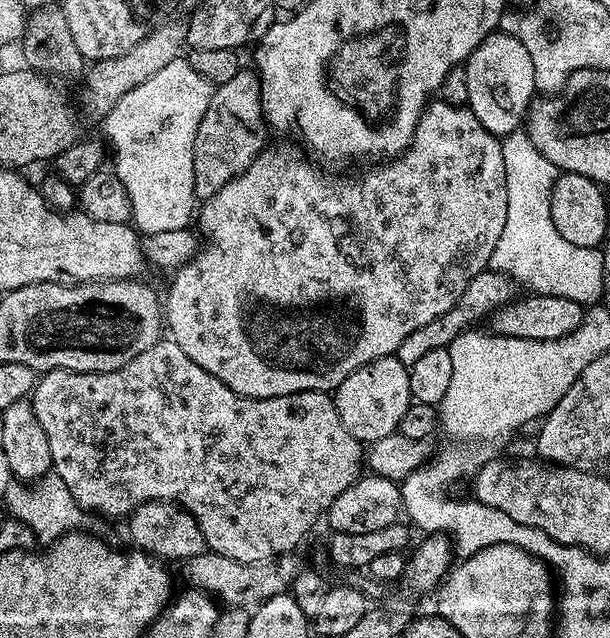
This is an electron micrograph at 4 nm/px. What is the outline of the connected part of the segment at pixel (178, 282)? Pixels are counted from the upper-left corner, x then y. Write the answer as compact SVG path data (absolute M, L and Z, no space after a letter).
M443 101L429 102L424 108L422 117L416 126L416 132L412 138L412 143L402 154L381 162L379 165L372 165L369 171L364 171L361 175L348 175L345 179L335 179L332 175L323 175L319 171L321 168L317 166L311 158L303 159L298 152L292 147L272 147L260 152L256 160L251 163L238 177L234 177L226 185L222 185L222 189L218 189L218 193L214 193L209 199L203 200L201 209L198 211L198 223L200 219L199 234L204 234L202 246L197 250L196 256L186 265L177 267L171 276L172 284L168 287L168 296L165 294L162 299L162 319L166 324L167 334L173 343L178 345L178 349L182 349L182 353L186 353L186 357L190 357L190 361L194 361L194 365L202 365L202 369L206 369L206 373L210 373L214 377L218 377L218 381L222 381L234 393L244 395L247 399L269 399L270 397L282 397L283 395L293 395L294 393L302 393L303 391L322 391L325 393L335 392L336 388L342 385L342 381L346 381L346 377L350 377L350 373L354 373L354 369L358 369L362 365L366 365L375 359L385 359L387 355L395 355L398 345L402 345L402 340L414 333L414 329L426 325L430 321L434 321L434 317L442 317L442 313L446 313L458 301L458 297L462 297L462 289L466 289L466 285L470 285L470 281L474 281L474 277L478 277L478 273L489 270L488 262L494 253L494 245L498 245L498 237L502 237L502 229L505 228L507 215L507 191L506 191L506 170L505 162L502 157L503 145L501 140L490 134L482 125L482 121L478 121L478 117L474 117L474 113L469 111L467 106L455 107Z

